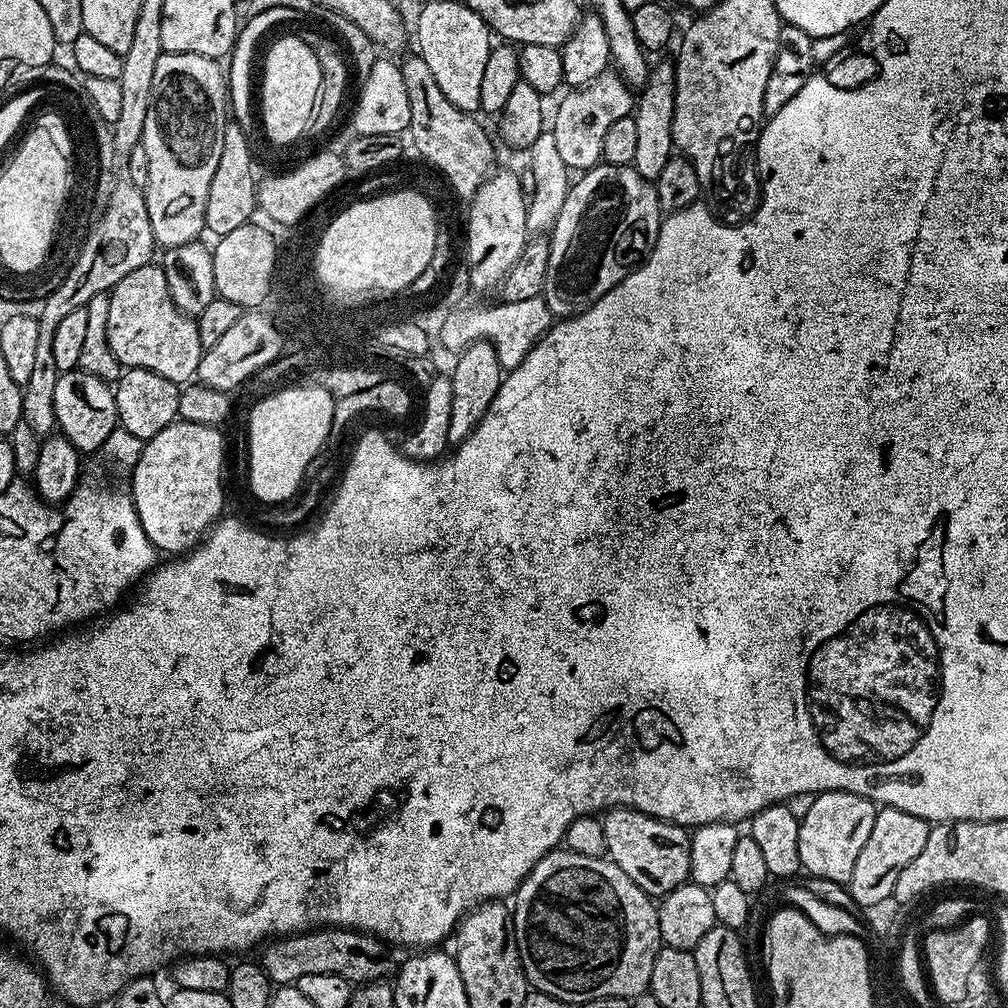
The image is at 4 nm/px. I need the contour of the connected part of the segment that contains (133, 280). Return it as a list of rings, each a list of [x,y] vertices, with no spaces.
[[[159,263],[138,266],[122,282],[118,282],[108,293],[110,298],[110,318],[106,318],[106,334],[110,342],[110,350],[120,359],[121,365],[128,368],[145,368],[154,374],[162,374],[162,378],[170,378],[170,382],[184,386],[195,377],[198,362],[204,357],[204,345],[200,343],[200,326],[193,317],[187,316],[176,308],[170,286],[166,282],[166,274]]]

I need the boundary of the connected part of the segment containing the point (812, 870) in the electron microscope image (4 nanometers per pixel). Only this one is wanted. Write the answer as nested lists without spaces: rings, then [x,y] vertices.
[[[822,792],[812,802],[800,816],[800,867],[805,873],[808,871],[809,877],[832,879],[843,886],[847,885],[850,874],[854,874],[854,862],[858,862],[858,853],[862,846],[866,846],[866,838],[870,838],[877,805],[853,792]]]

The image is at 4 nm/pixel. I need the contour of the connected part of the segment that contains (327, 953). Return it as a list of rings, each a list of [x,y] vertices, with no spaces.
[[[317,926],[311,930],[281,935],[265,943],[263,948],[264,953],[258,957],[258,963],[276,986],[295,985],[296,980],[306,974],[338,974],[354,986],[359,986],[383,981],[387,977],[384,975],[393,971],[392,960],[384,949],[387,948],[385,941],[351,928]]]

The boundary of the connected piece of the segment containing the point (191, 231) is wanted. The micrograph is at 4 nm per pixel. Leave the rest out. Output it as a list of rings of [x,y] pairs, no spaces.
[[[165,52],[158,58],[158,66],[154,66],[154,86],[150,98],[150,110],[146,110],[146,126],[144,127],[144,138],[142,141],[142,155],[148,163],[148,181],[144,189],[146,198],[146,210],[150,214],[150,226],[154,230],[154,238],[157,245],[165,249],[177,248],[186,242],[197,239],[205,231],[204,215],[206,214],[206,198],[210,194],[210,178],[214,178],[214,170],[218,170],[218,161],[222,158],[222,146],[224,136],[228,132],[230,123],[230,105],[228,81],[223,67],[219,68],[217,61],[211,56],[202,54],[186,54],[185,52]]]

